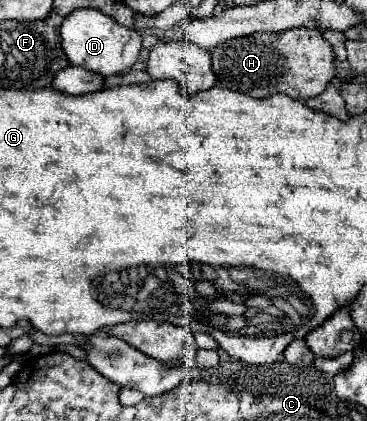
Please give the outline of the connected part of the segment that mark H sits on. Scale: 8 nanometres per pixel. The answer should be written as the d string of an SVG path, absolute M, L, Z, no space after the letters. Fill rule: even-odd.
M302 27L280 33L252 33L248 37L230 39L222 45L216 45L210 55L218 85L248 93L252 97L286 93L292 99L310 99L322 93L336 77L336 55L330 43L316 29Z

